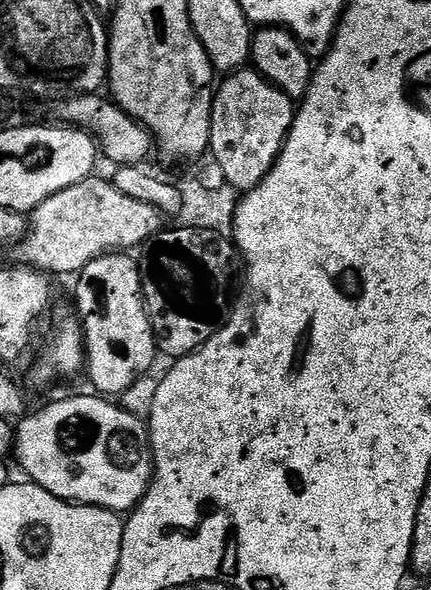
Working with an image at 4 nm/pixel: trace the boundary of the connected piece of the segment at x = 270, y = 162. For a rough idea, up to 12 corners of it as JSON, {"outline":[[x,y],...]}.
{"outline":[[253,67],[213,95],[208,152],[230,190],[276,163],[295,101]]}

